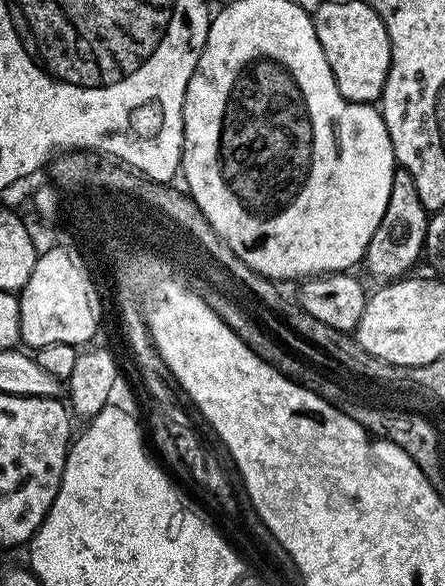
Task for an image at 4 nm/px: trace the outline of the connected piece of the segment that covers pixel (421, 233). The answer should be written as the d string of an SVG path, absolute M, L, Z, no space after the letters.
M401 168L395 169L392 176L392 192L388 192L388 208L384 208L384 217L376 232L372 232L372 240L368 240L368 248L364 259L364 267L370 274L382 278L378 280L397 280L409 275L423 257L426 248L426 223L428 211L420 200L420 192L416 192L416 180L408 176Z

